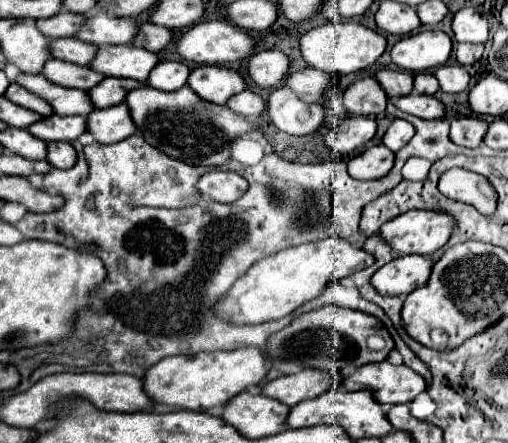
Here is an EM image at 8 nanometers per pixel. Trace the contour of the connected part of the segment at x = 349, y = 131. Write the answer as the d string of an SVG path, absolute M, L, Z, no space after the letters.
M352 116L342 124L328 131L324 143L328 148L340 154L348 154L360 146L364 146L376 134L376 122L368 116Z

